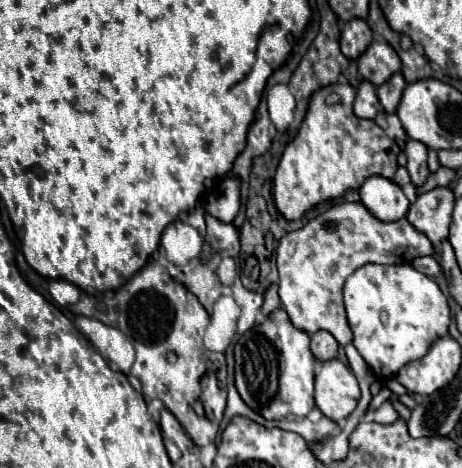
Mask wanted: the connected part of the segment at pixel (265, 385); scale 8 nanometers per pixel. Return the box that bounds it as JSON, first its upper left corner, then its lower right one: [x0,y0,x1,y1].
[235,309,315,419]

